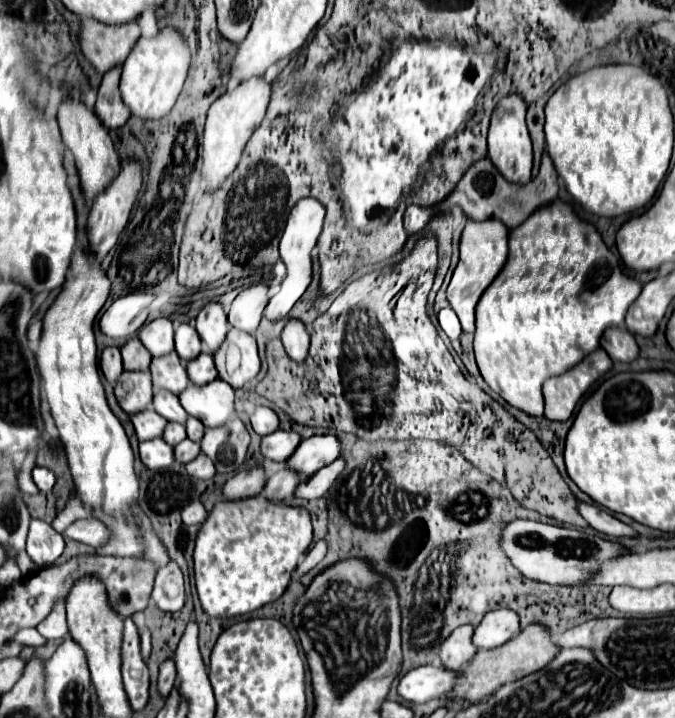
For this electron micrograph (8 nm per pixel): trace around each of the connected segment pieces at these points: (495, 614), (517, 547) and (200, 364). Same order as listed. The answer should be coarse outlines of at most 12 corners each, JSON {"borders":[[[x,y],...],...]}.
{"borders":[[[512,609],[490,611],[474,631],[474,645],[494,649],[520,631]],[[522,519],[502,549],[524,577],[586,581],[628,551],[586,529]],[[200,353],[186,371],[194,385],[218,377],[212,355]]]}

